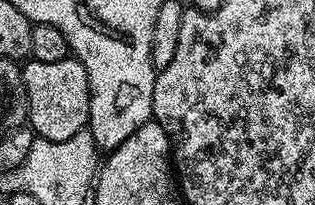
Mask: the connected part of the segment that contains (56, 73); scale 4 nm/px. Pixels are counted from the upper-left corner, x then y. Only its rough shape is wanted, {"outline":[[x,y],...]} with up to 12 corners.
{"outline":[[31,59],[21,67],[27,123],[69,141],[88,126],[85,65]]}

